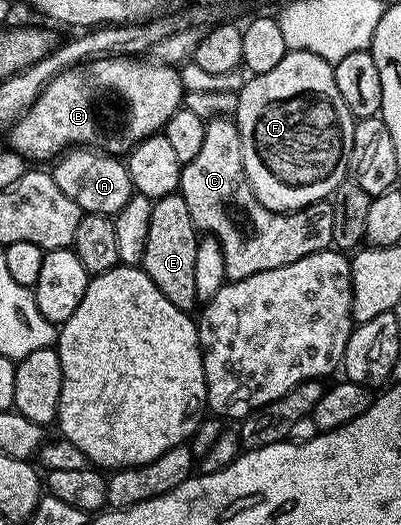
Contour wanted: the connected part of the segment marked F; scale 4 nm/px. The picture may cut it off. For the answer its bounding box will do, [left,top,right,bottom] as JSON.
[236,50,356,212]

